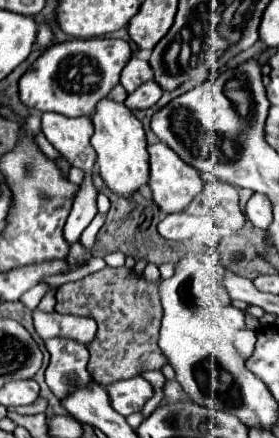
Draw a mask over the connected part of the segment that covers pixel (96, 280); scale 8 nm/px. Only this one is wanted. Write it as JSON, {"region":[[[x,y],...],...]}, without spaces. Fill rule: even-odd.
{"region":[[[103,268],[79,282],[67,282],[57,288],[55,312],[93,318],[97,322],[95,342],[87,344],[89,362],[87,370],[91,378],[107,386],[115,380],[139,376],[145,370],[159,370],[167,360],[157,348],[159,324],[161,324],[161,302],[157,294],[157,282],[149,282],[135,270]]]}

